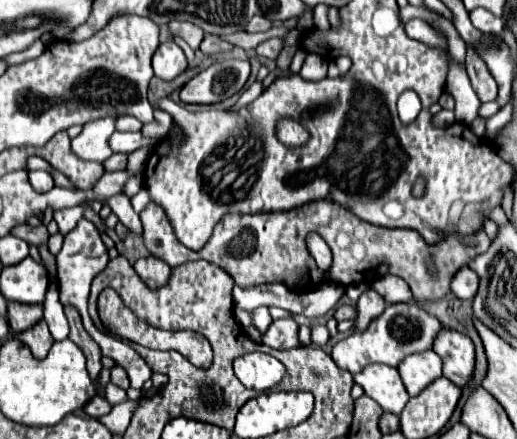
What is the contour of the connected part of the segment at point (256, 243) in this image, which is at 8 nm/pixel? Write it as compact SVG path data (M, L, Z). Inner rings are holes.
M312 201L302 207L290 211L276 211L276 213L258 213L258 215L224 215L220 225L212 233L204 251L190 251L186 249L174 235L174 229L158 203L146 205L140 213L140 221L144 227L144 243L152 255L142 257L134 263L136 273L146 281L150 287L162 287L168 281L170 267L178 267L186 261L204 259L218 267L222 267L240 287L252 287L262 283L284 283L294 291L314 289L320 283L334 281L344 287L358 285L358 283L374 283L384 275L398 275L402 277L414 295L414 301L434 301L442 299L450 291L450 281L454 273L472 261L476 255L484 253L490 247L490 239L480 229L480 233L460 235L452 233L440 241L440 245L428 245L420 233L414 229L386 229L374 227L372 223L360 221L352 211L336 205L336 201ZM318 233L330 247L334 255L334 263L330 271L324 275L316 269L314 257L308 253L306 235ZM428 261L436 267L436 277L428 273Z

